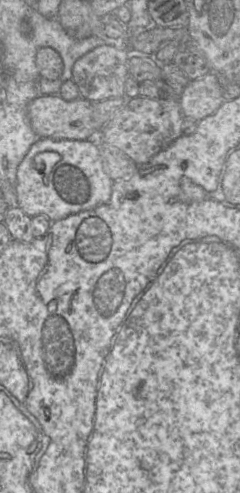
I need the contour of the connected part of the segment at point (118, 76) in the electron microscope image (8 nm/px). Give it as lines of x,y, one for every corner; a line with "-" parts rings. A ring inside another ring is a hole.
101,45
75,62
71,80
78,86
80,97
95,103
110,98
125,97
125,81
128,75
127,49

